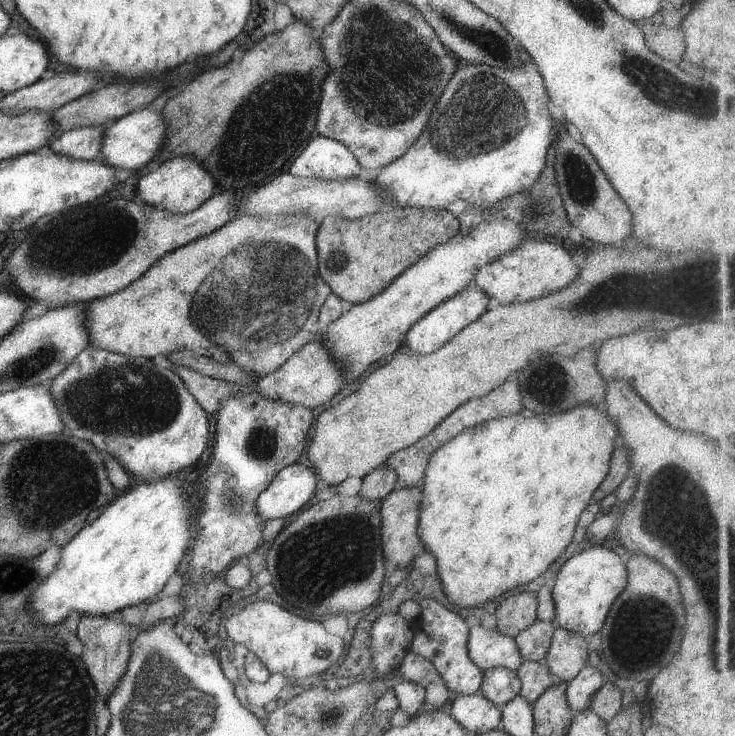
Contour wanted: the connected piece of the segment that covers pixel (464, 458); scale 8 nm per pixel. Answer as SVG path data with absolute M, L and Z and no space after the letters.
M579 405L554 415L535 414L531 418L523 418L523 413L517 413L489 419L455 435L428 458L420 483L422 500L416 535L422 542L424 550L434 556L437 577L442 582L445 596L452 605L462 609L479 608L487 601L537 578L557 558L557 554L563 552L571 540L579 514L589 504L592 492L607 472L613 450L613 440L616 436L616 426L607 418L607 415L602 414L591 405Z

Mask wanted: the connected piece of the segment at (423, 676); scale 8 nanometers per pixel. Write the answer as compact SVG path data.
M411 651L398 664L398 680L406 680L424 688L424 702L431 704L433 708L439 709L443 703L448 701L450 691L445 686L443 679L437 669L427 659L414 655Z

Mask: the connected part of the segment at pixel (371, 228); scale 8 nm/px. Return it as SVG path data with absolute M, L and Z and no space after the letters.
M392 205L385 210L379 210L379 212L365 215L364 217L359 217L355 220L340 219L334 216L324 216L322 220L318 222L318 229L314 236L316 257L318 260L318 274L338 299L347 300L347 302L351 302L351 304L365 302L369 297L381 292L381 290L383 290L393 279L396 279L406 268L409 268L415 261L418 261L432 246L449 242L454 235L459 233L459 229L460 222L458 221L458 218L454 218L451 213L445 209L437 210Z

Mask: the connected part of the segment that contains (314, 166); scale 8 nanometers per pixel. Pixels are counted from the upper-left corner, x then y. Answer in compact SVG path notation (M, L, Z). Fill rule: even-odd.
M313 136L289 167L289 174L312 179L357 177L365 174L358 160L340 141Z

